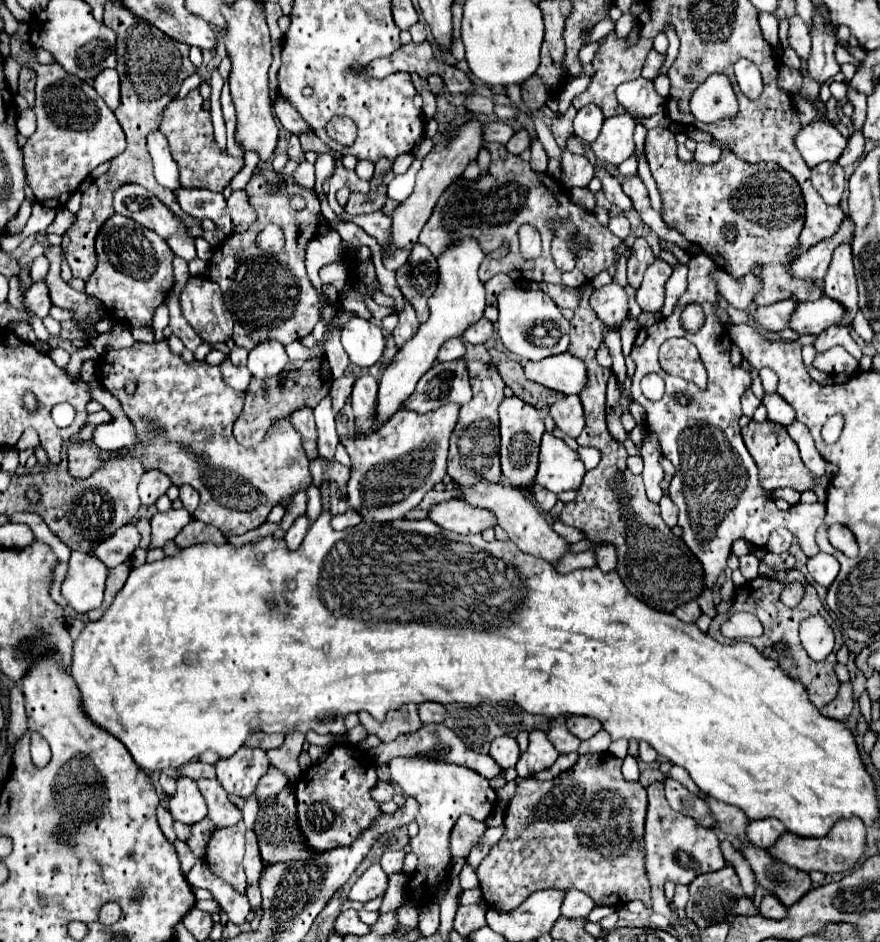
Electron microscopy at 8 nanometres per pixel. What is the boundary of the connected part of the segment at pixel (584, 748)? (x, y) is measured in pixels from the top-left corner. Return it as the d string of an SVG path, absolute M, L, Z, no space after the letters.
M599 731L597 735L593 735L591 739L587 739L587 741L581 743L581 747L577 749L577 753L579 755L585 755L585 753L607 753L609 743L611 743L609 735L605 731Z

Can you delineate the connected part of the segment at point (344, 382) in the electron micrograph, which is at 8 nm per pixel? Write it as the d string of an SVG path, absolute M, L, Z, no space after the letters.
M345 371L343 377L339 377L339 379L333 381L329 395L331 395L331 399L333 399L333 411L335 411L335 417L339 417L341 407L343 407L345 401L349 399L351 387L353 387L355 381L357 381L357 375L355 375L353 371Z

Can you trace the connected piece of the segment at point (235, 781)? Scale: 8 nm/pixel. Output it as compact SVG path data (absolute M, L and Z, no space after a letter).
M241 747L235 755L227 759L219 759L215 763L217 771L217 781L229 795L239 795L239 797L249 797L259 779L269 771L271 761L263 749L251 749L251 747Z

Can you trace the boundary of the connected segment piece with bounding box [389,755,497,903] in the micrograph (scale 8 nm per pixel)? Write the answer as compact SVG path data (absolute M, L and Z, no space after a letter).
M425 755L397 757L389 763L389 771L391 771L391 779L403 789L403 793L409 797L415 797L421 805L419 815L415 819L419 825L419 833L411 839L411 847L413 847L413 853L419 857L419 865L411 879L409 899L417 903L421 901L421 891L417 891L417 873L419 873L419 879L425 879L427 889L433 889L445 877L445 869L451 861L449 831L455 825L455 821L461 815L471 815L473 819L483 821L491 813L497 801L497 795L489 787L487 779L471 771L469 767L433 761L433 759L429 761L429 757Z

